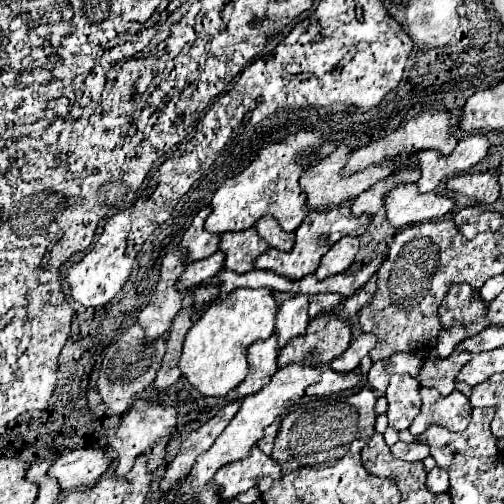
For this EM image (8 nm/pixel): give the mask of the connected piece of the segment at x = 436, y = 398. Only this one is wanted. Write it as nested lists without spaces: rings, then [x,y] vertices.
[[[423,388],[421,398],[421,412],[409,428],[413,436],[421,436],[433,424],[445,426],[451,432],[463,432],[467,428],[471,420],[471,404],[469,398],[463,396],[459,390],[451,392],[449,396],[441,396],[433,388]]]

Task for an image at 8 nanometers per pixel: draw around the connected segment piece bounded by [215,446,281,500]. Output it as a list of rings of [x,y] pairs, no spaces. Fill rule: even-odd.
[[[253,446],[249,458],[231,462],[219,468],[215,474],[215,482],[221,486],[219,494],[225,500],[233,500],[237,494],[247,492],[249,488],[257,486],[257,482],[265,476],[279,480],[281,466],[277,464],[277,460],[273,460],[271,456],[263,454],[257,446]]]

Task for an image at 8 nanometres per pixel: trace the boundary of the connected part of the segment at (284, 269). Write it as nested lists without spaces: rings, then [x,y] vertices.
[[[351,202],[347,204],[339,204],[339,208],[331,208],[327,212],[311,212],[303,224],[297,228],[297,240],[295,240],[295,246],[293,250],[289,252],[281,252],[281,250],[275,250],[271,248],[269,252],[261,254],[255,268],[261,268],[261,270],[271,270],[271,272],[277,272],[281,276],[287,276],[291,280],[301,280],[303,276],[307,274],[313,274],[321,262],[321,258],[329,252],[329,248],[339,240],[343,238],[345,234],[351,234],[351,236],[361,236],[367,228],[369,220],[367,216],[353,216],[351,214]]]

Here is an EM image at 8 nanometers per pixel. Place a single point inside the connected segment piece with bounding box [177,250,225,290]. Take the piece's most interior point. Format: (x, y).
(202, 270)

